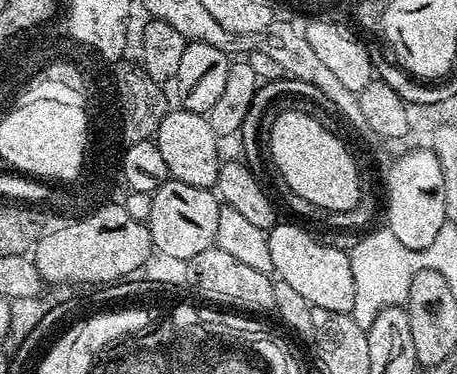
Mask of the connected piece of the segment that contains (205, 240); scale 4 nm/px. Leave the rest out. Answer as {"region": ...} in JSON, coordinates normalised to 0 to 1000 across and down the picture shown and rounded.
{"region":[[[372,476],[363,492],[348,497],[344,513],[333,516],[333,527],[322,596],[346,676],[352,671],[357,682],[372,684],[372,698],[394,701],[427,690],[427,679],[444,679],[444,668],[473,655],[470,612],[479,607],[479,561],[488,545],[460,505],[409,497],[409,487]]]}

